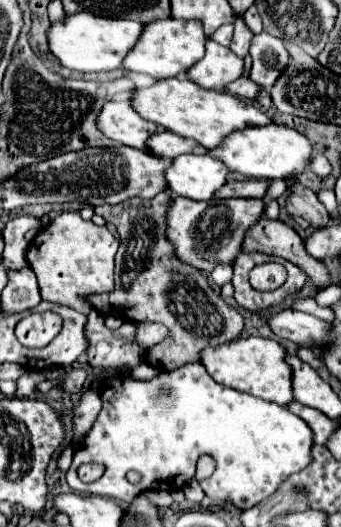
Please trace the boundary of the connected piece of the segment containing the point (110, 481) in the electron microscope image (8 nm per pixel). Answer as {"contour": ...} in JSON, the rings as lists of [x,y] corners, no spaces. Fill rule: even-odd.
{"contour":[[[191,363],[175,371],[161,371],[159,377],[151,381],[135,381],[123,375],[107,379],[101,387],[101,399],[103,409],[93,429],[87,433],[83,447],[77,447],[73,463],[67,471],[67,483],[75,493],[103,495],[131,503],[145,489],[177,491],[185,485],[189,477],[195,475],[197,459],[201,455],[211,455],[215,459],[215,471],[211,477],[201,481],[205,495],[213,501],[231,501],[239,509],[249,509],[255,503],[267,499],[291,473],[297,473],[311,463],[313,431],[301,417],[293,415],[289,409],[277,403],[255,399],[253,395],[219,385],[211,379],[211,375],[201,363]],[[83,463],[105,465],[105,475],[89,485],[79,481],[77,467]],[[129,471],[139,471],[141,483],[129,483]]]}

